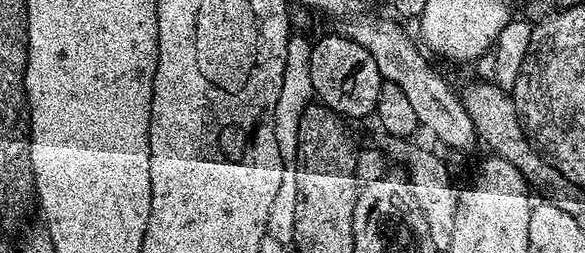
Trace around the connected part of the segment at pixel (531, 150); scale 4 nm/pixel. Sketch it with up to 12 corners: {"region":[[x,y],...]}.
{"region":[[491,81],[461,89],[477,139],[531,185],[565,186]]}

